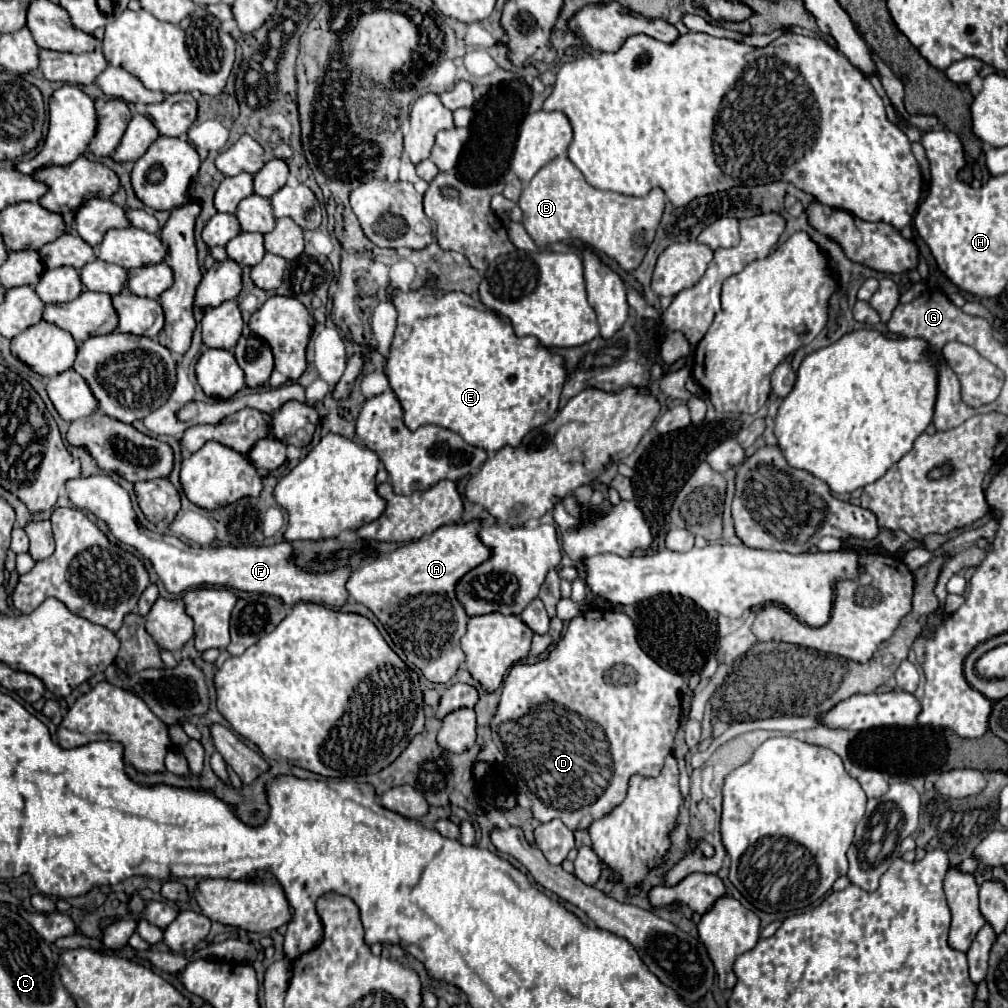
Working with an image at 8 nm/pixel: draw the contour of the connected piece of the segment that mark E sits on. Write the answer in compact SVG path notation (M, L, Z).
M428 276L418 290L392 290L392 304L398 312L398 320L386 356L386 376L402 404L402 420L410 430L422 424L442 426L460 434L470 446L496 452L504 446L516 448L522 436L558 412L558 398L566 380L562 360L558 360L558 354L542 348L532 336L518 338L508 318L464 292L442 294L436 288L436 276Z

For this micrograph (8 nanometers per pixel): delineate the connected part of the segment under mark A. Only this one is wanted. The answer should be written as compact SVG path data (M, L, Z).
M478 520L468 522L468 524L442 526L430 538L424 536L416 542L400 546L392 554L384 554L376 560L366 562L362 568L358 568L350 576L346 584L350 596L362 602L364 606L368 606L374 612L374 616L382 622L382 626L386 628L392 642L404 650L406 662L418 668L426 676L426 680L436 682L436 684L446 684L456 674L460 664L464 662L460 638L466 634L468 616L466 612L462 612L462 606L454 600L454 584L470 568L476 568L490 556L490 550L478 540L478 528L480 528Z

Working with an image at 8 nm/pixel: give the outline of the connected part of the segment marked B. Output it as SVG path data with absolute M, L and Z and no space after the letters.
M556 158L540 168L518 200L518 206L522 208L522 224L540 250L548 250L550 244L562 240L580 242L614 258L626 272L636 270L646 256L660 224L664 204L666 196L660 188L654 188L644 198L596 190L568 158Z

